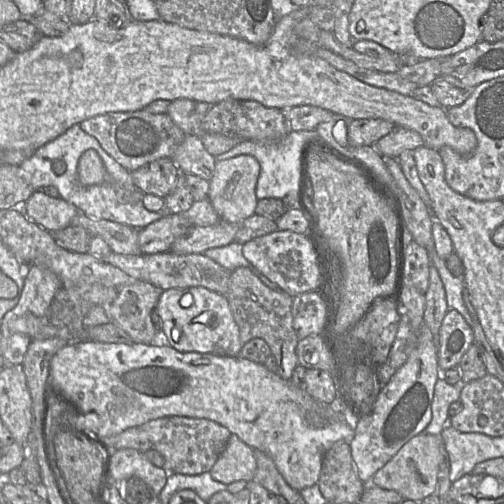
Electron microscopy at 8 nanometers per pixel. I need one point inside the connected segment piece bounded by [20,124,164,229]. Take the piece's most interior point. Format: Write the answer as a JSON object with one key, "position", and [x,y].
{"position":[55,164]}

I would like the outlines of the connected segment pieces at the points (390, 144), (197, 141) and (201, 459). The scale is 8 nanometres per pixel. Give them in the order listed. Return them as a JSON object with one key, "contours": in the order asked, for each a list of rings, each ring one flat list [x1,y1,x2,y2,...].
{"contours":[[[400,126,381,137,373,147,382,157,397,158,404,151,413,151,424,145,423,139,417,132]],[[186,135,170,159,181,173,193,174,207,181,213,177,216,160,205,149,200,137]],[[168,416,150,420,139,428,151,441,152,449,164,457,164,469,168,473,184,475,210,472,232,435,226,427,215,421,182,416]]]}

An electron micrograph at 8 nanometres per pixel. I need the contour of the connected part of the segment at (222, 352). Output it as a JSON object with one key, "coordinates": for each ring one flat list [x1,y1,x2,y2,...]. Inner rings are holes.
{"coordinates":[[204,287,164,290,156,305,161,328,168,344,180,352,199,352,216,356,237,357,242,349,239,327,225,295]]}

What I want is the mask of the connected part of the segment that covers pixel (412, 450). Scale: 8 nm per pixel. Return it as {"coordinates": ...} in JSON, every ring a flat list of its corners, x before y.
{"coordinates":[[422,432,404,444,399,451,373,475,371,483,366,485,393,490,399,493,404,500,413,500,420,503,427,496,436,494,438,472,441,463,445,459,446,451,441,435,432,435]]}

